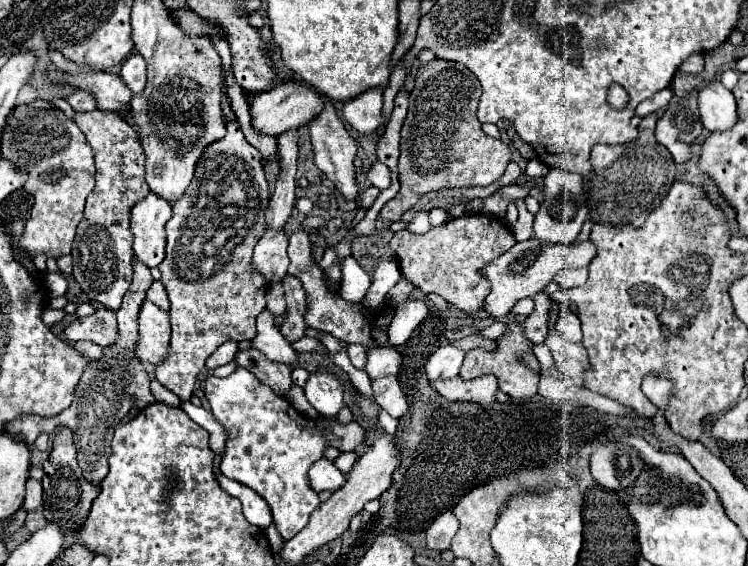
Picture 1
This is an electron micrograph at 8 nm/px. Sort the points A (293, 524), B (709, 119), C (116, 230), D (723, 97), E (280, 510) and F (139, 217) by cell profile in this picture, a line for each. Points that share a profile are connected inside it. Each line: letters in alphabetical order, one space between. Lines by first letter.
A E
B D
C
F

